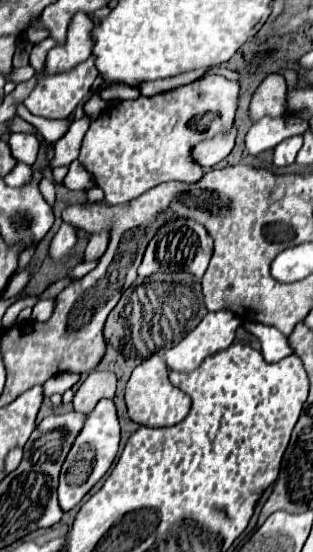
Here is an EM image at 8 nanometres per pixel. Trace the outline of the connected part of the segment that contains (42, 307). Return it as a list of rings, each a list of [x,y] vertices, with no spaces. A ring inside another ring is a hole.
[[[40,300],[40,302],[34,306],[34,312],[32,312],[32,320],[36,320],[36,322],[46,322],[48,318],[50,318],[48,300]]]

